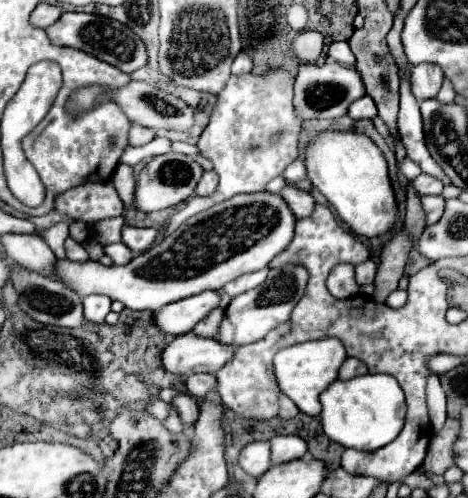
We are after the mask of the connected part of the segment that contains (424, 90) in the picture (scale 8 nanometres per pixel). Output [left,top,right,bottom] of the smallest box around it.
[409,64,443,102]

